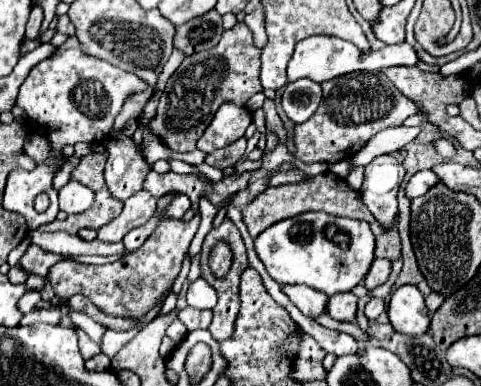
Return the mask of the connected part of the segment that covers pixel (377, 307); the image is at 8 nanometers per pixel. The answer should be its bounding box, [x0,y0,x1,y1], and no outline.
[365,299,385,321]

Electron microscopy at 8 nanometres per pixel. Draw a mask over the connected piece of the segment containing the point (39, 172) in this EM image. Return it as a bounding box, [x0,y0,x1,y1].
[3,159,61,229]

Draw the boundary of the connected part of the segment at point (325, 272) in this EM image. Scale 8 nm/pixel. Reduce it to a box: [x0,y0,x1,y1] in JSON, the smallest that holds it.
[255,211,375,295]

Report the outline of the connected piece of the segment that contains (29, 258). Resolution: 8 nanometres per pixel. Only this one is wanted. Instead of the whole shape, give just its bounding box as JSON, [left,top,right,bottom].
[19,245,65,275]

